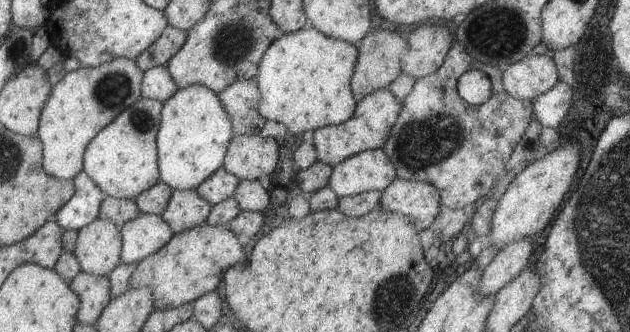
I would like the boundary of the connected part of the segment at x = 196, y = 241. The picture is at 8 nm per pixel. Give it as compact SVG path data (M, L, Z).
M206 222L176 233L154 254L145 256L136 263L130 275L132 289L151 288L153 308L164 310L194 302L204 294L218 288L223 274L230 266L243 268L246 256L235 234L224 225L211 225Z

